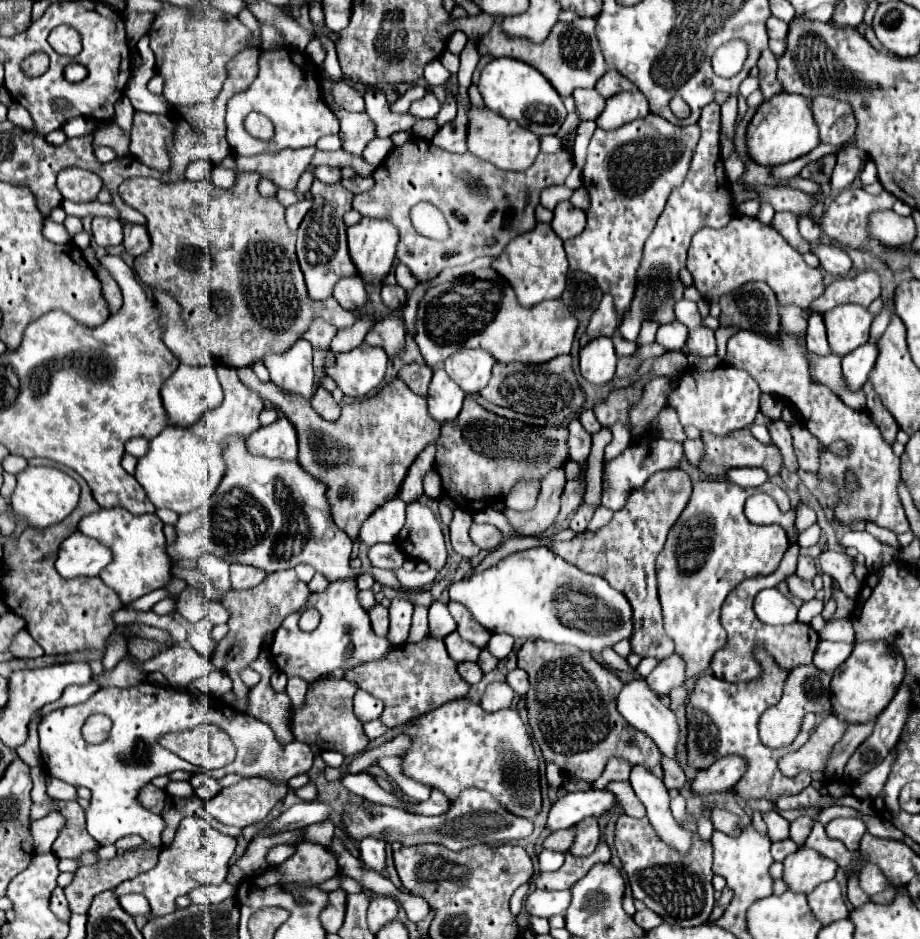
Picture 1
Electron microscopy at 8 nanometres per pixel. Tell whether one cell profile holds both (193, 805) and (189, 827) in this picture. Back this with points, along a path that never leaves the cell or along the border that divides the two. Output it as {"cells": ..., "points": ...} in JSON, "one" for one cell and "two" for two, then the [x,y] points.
{"cells":"two","points":[[163,847],[169,846],[174,841],[176,832],[180,827],[180,822],[182,822],[184,818],[200,817],[206,819],[209,822]]}

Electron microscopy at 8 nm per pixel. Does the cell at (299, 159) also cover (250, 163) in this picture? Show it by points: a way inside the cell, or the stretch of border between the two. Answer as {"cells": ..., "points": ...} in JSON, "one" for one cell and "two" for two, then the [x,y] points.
{"cells":"one","points":[[274,161]]}

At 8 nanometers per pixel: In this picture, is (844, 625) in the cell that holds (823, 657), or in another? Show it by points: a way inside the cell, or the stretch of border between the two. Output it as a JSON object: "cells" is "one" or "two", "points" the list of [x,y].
{"cells":"two","points":[[821,639],[830,642],[850,643],[853,645]]}

